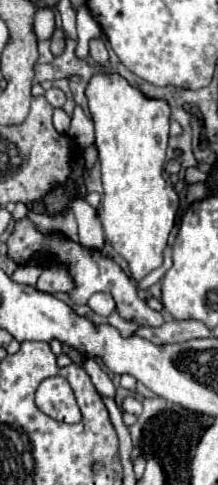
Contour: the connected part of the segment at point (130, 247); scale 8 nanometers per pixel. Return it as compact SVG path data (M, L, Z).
M95 75L87 87L89 109L95 123L95 147L99 151L101 173L103 173L103 199L99 207L99 217L103 223L105 239L113 245L113 249L127 259L131 277L141 281L153 269L163 263L163 249L167 245L167 237L171 227L175 225L175 215L179 209L179 197L175 189L167 185L163 179L165 151L169 139L169 105L167 101L147 99L135 87L131 87L119 75Z

